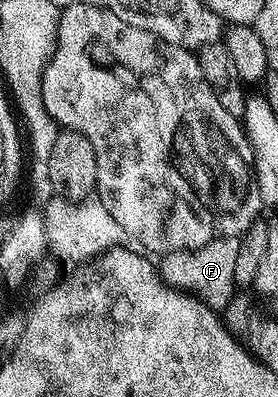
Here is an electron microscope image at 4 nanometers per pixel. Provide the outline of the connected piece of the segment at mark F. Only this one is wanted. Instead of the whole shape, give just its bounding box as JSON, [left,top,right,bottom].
[158,238,240,312]

